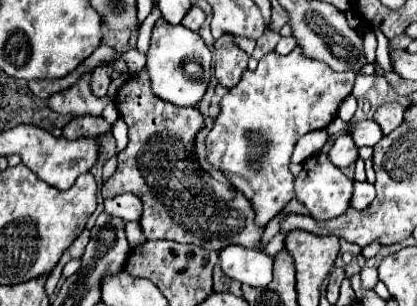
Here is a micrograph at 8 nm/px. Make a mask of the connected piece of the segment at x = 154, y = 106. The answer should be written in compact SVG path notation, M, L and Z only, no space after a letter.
M147 69L131 75L115 95L119 115L127 123L129 143L117 155L119 167L103 185L105 199L123 193L133 193L143 203L141 229L151 239L169 239L177 243L193 243L211 251L221 251L227 245L255 249L263 229L255 227L251 203L231 185L215 181L201 169L195 155L195 137L205 127L199 109L173 107L151 91Z

